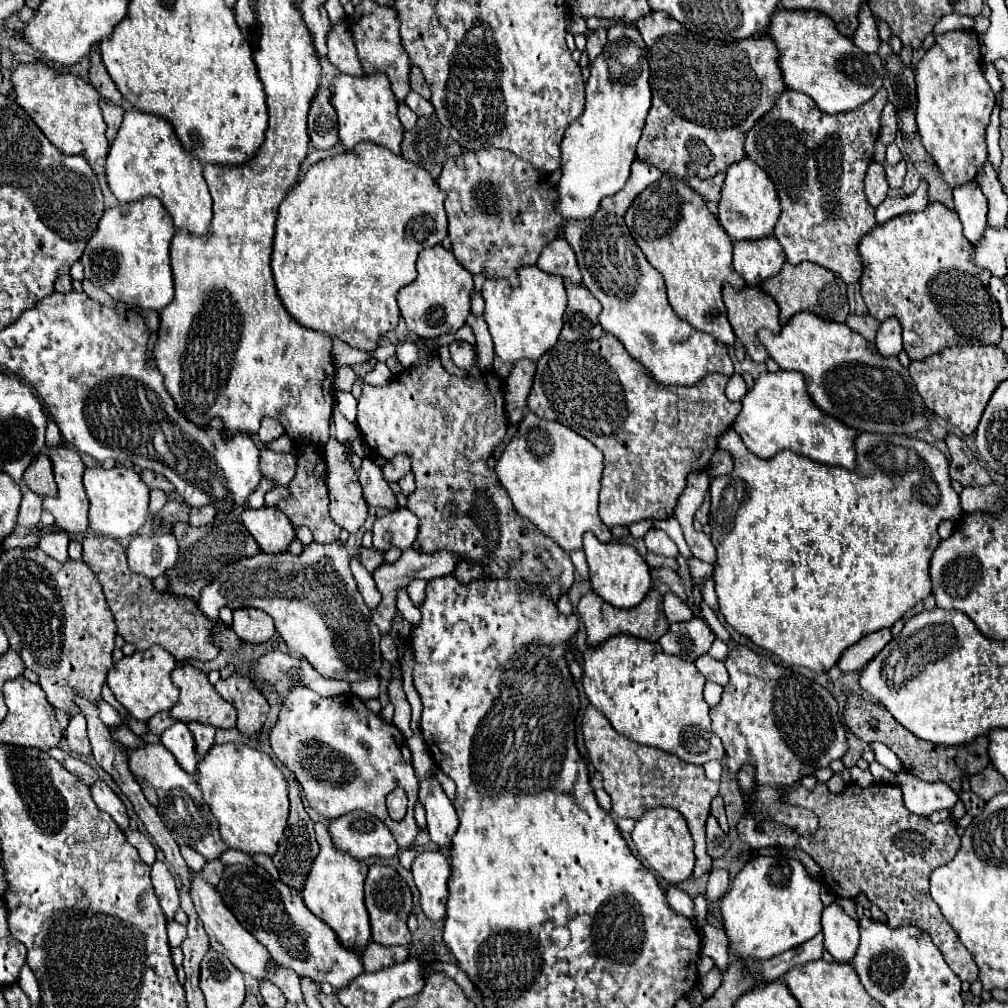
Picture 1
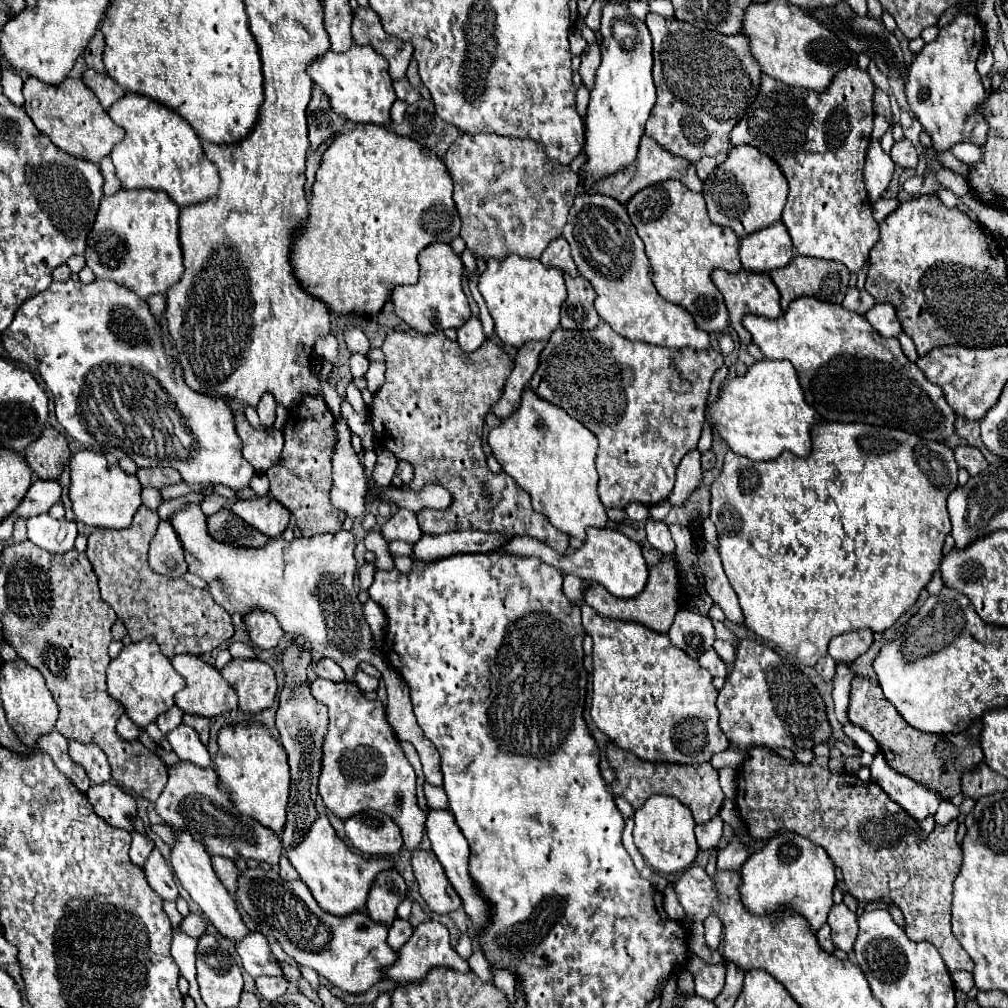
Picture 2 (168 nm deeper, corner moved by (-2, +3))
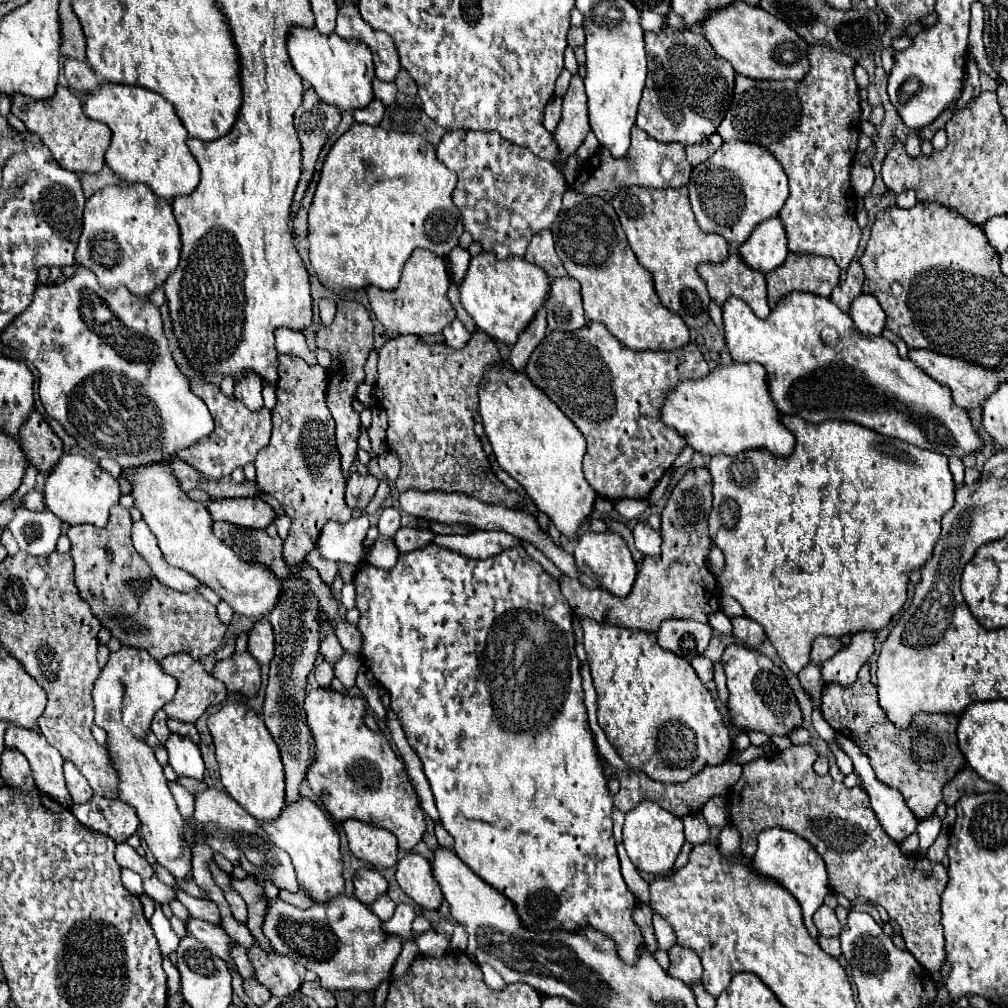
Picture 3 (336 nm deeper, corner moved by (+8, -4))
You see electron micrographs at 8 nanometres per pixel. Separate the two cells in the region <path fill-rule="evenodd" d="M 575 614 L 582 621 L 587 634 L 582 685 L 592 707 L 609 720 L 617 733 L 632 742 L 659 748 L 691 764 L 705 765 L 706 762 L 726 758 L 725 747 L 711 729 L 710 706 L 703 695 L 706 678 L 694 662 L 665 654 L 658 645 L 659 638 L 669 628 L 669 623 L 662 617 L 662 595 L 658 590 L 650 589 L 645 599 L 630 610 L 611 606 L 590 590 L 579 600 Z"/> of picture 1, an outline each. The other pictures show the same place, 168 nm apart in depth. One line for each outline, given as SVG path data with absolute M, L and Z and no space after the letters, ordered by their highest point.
M650 589L645 599L635 608L630 608L630 610L611 606L601 596L590 590L579 600L575 614L578 615L585 627L588 647L597 647L598 644L603 644L605 640L622 634L641 638L641 640L647 640L647 642L658 643L659 638L669 628L669 623L662 617L662 595L655 589Z
M628 634L613 636L597 647L587 646L583 659L586 696L617 733L691 764L726 758L725 747L711 729L710 706L703 695L706 678L694 662L665 654L658 643Z

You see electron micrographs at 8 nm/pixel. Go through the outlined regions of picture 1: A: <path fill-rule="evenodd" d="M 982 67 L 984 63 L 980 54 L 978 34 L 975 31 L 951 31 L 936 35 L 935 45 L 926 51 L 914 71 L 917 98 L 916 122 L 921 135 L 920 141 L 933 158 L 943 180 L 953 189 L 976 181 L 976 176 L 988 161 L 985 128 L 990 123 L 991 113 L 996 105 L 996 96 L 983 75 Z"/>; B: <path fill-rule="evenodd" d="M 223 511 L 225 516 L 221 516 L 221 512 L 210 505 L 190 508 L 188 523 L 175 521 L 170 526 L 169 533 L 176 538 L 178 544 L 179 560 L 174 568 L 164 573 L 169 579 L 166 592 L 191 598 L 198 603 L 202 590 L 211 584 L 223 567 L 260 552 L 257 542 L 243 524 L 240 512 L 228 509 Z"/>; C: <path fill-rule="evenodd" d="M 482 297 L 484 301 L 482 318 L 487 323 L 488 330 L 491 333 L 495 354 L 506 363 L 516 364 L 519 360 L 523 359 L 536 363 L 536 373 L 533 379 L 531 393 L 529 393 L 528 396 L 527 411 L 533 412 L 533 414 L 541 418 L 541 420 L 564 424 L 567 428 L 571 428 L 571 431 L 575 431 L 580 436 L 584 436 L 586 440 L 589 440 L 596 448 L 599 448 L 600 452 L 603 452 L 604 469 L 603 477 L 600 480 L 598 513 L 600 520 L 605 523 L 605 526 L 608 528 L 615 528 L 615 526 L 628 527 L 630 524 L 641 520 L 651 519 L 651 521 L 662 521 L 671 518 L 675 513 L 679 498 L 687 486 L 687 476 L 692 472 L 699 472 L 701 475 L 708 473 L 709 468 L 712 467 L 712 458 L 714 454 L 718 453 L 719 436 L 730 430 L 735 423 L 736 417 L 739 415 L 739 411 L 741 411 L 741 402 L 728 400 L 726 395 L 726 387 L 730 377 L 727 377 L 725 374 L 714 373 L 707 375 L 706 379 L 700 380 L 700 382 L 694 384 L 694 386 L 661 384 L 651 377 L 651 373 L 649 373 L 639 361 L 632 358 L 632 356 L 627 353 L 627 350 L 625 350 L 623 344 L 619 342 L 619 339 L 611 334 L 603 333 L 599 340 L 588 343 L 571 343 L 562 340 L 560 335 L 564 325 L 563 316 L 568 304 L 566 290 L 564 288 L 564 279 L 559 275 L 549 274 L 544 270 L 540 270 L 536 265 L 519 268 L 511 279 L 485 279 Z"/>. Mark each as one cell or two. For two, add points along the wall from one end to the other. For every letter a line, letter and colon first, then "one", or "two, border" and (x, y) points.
A: one
B: two, border (218, 511), (212, 520), (205, 525), (193, 526), (187, 523)
C: two, border (561, 338), (547, 350), (535, 362)

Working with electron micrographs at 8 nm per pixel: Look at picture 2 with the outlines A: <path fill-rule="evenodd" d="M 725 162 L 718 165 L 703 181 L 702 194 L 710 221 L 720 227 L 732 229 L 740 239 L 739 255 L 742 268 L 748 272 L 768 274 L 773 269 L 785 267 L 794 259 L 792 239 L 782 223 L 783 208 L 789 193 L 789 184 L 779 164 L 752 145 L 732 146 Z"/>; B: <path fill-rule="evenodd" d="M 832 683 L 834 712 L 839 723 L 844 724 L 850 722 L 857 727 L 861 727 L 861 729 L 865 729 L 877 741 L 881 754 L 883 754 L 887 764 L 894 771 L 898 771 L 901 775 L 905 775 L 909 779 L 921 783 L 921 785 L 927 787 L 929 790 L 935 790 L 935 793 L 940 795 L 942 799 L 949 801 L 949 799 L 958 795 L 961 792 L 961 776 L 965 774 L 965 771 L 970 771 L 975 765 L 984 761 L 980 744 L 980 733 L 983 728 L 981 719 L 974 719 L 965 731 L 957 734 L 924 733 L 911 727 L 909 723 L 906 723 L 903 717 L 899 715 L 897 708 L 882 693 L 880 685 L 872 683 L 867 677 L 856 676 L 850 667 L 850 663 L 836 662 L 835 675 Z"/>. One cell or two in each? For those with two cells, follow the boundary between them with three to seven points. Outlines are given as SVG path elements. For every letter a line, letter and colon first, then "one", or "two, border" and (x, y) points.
A: two, border (781, 220), (777, 220), (752, 232), (740, 240)
B: two, border (855, 675), (850, 682), (846, 708), (846, 715), (849, 721)

